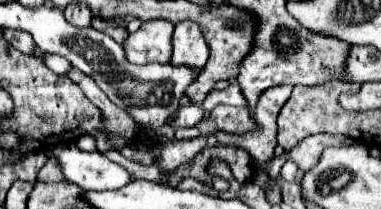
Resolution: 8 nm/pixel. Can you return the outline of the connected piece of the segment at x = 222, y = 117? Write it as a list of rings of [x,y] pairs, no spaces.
[[[217,105],[211,111],[209,119],[203,119],[195,127],[178,128],[175,131],[175,139],[193,139],[203,133],[211,133],[217,129],[225,129],[229,133],[245,133],[249,129],[255,129],[253,115],[249,109],[235,109],[227,105]]]

